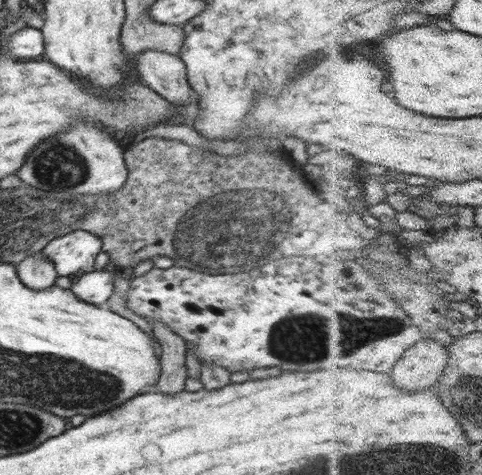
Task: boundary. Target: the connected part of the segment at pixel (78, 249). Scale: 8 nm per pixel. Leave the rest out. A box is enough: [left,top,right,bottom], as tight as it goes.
[42,230,101,277]

